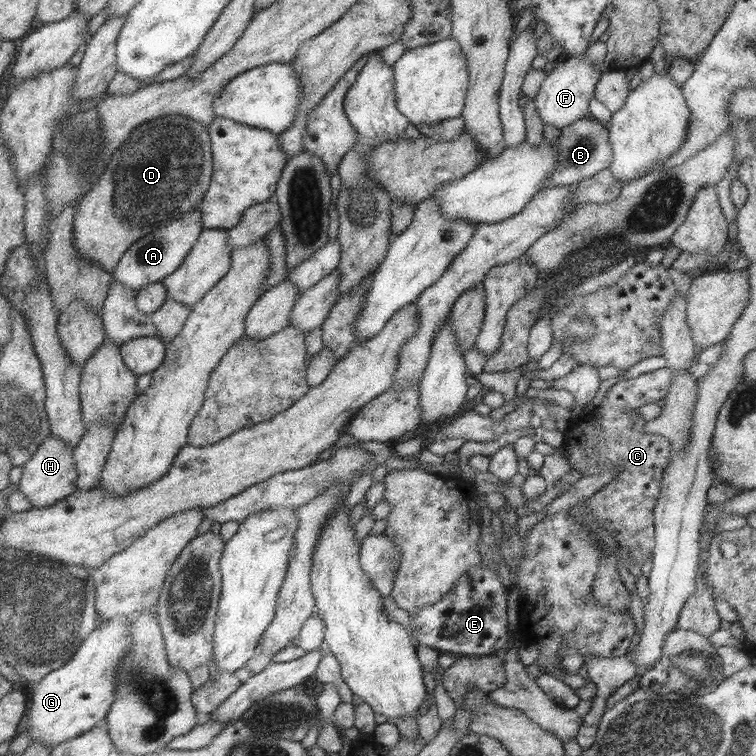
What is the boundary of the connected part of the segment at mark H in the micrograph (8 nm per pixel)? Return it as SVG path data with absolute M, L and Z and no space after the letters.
M49 434L37 450L22 464L22 475L17 483L17 490L33 504L35 508L51 506L57 500L69 496L76 490L77 472L73 462L73 446L65 444L63 440L57 440Z

